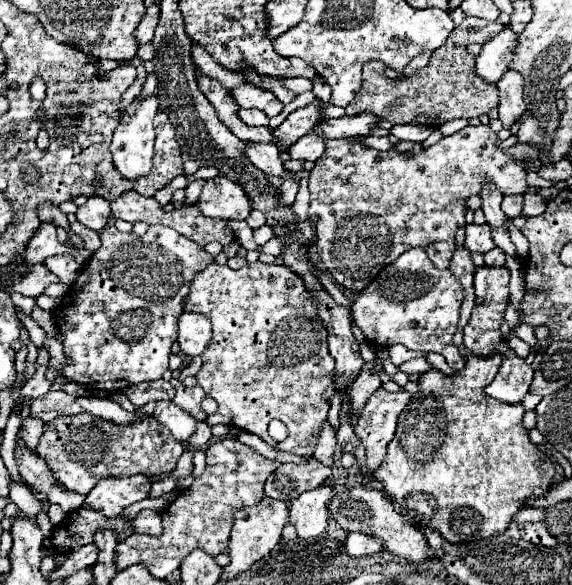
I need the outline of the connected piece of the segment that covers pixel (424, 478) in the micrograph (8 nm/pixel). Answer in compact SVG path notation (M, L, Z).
M493 354L493 356L487 356L487 358L469 356L467 364L465 364L465 370L461 370L455 376L445 376L439 370L429 370L429 372L421 374L421 378L419 378L421 388L419 388L417 394L413 394L409 406L401 412L397 432L395 432L395 436L389 442L389 448L387 448L387 456L385 456L383 464L373 472L375 480L379 480L383 484L383 490L391 496L393 506L399 514L407 516L419 528L427 526L427 528L439 532L451 544L463 544L463 542L471 542L471 540L483 540L483 538L505 534L509 524L513 522L513 516L523 508L523 500L527 500L527 496L543 496L543 492L547 492L547 488L551 488L551 484L553 484L553 476L555 476L553 462L547 456L543 456L539 446L535 446L529 440L529 434L521 428L521 418L525 414L525 408L503 404L503 402L499 402L499 400L495 400L495 398L491 398L483 392L483 388L487 384L491 384L495 374L499 372L499 364L501 364L501 354Z

